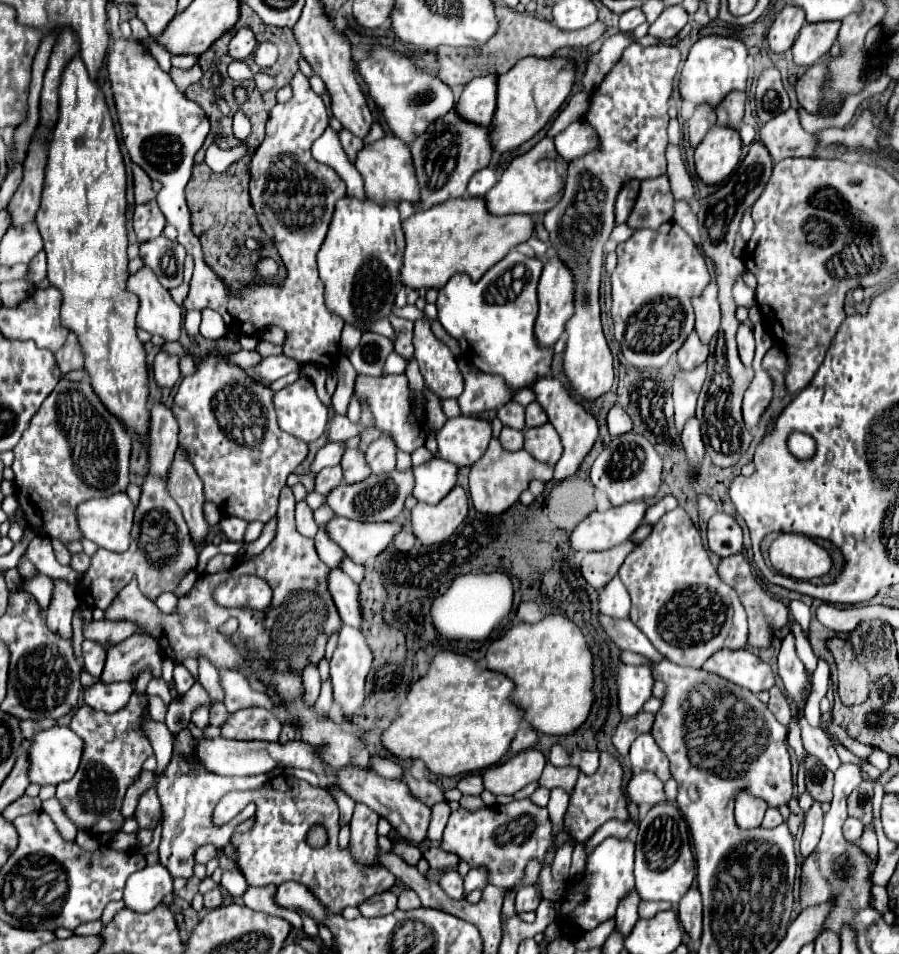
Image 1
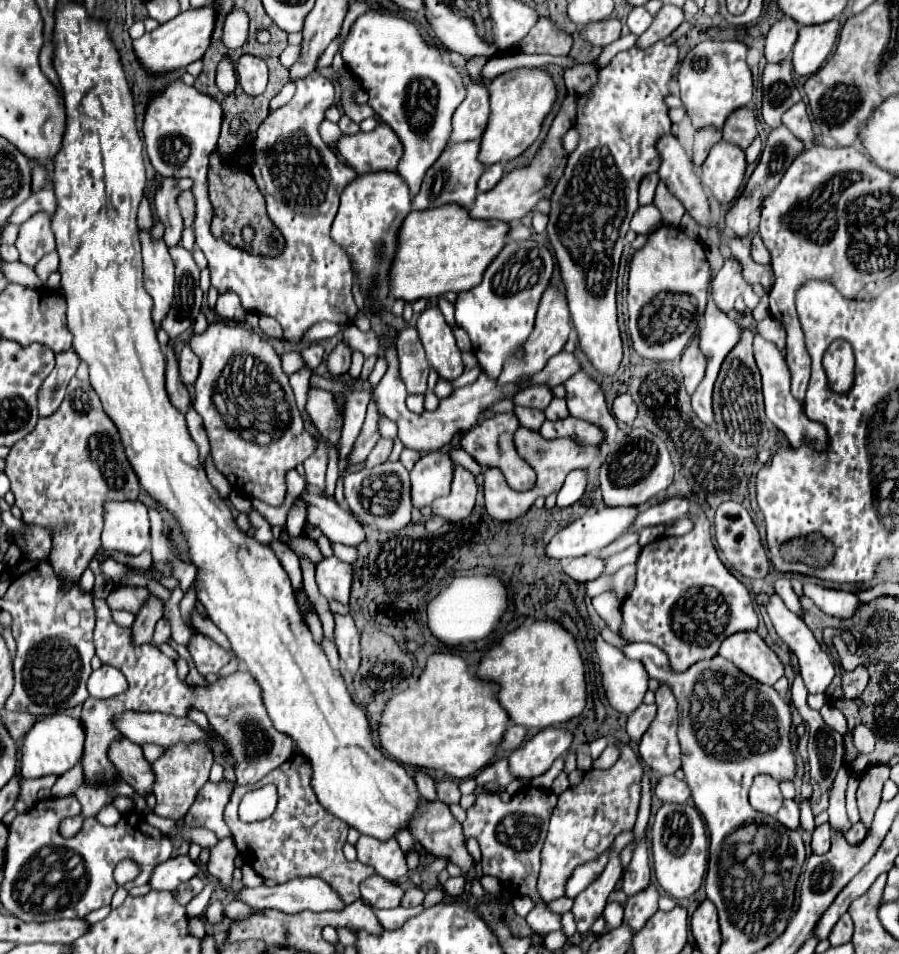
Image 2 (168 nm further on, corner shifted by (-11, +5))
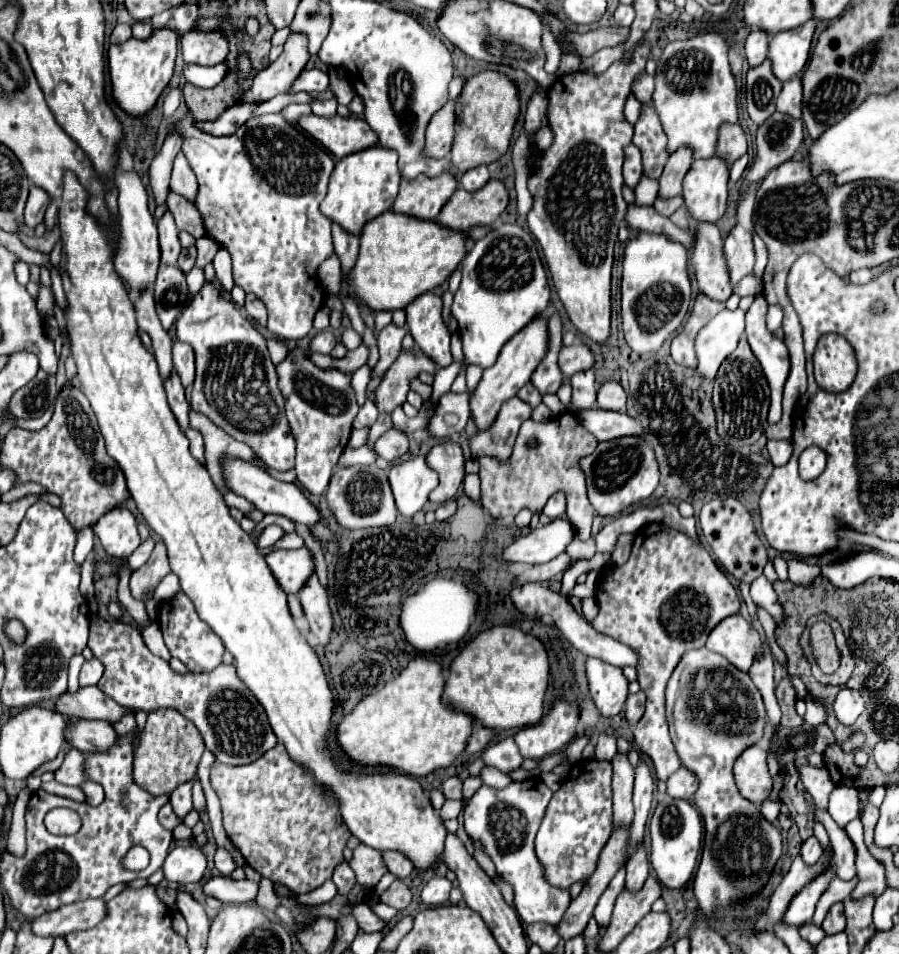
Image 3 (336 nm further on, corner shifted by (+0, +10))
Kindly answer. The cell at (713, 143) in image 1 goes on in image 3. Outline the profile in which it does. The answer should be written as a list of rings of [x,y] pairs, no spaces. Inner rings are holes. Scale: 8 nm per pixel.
[[[717,156],[695,160],[683,180],[687,214],[697,222],[717,222],[727,208],[729,166]]]

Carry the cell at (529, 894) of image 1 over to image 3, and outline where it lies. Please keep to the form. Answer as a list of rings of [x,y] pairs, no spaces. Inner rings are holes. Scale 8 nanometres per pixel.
[[[581,760],[571,768],[575,770],[553,794],[535,838],[535,852],[545,866],[547,880],[561,888],[593,874],[599,852],[611,836],[611,762]]]

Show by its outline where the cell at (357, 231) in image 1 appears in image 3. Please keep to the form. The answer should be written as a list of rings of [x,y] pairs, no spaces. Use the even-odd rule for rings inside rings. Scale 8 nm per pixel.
[[[371,146],[359,154],[349,154],[347,158],[337,160],[335,170],[331,172],[329,192],[321,202],[321,212],[333,222],[343,226],[351,234],[359,234],[365,222],[377,218],[393,206],[393,200],[399,192],[401,174],[397,168],[397,154],[383,146]]]

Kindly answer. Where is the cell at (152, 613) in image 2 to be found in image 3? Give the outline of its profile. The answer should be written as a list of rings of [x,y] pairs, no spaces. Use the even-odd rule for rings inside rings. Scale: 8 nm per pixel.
[[[159,540],[149,556],[149,560],[131,574],[131,594],[137,600],[143,600],[143,594],[147,590],[157,588],[157,584],[171,572],[167,550],[163,546],[163,540]]]

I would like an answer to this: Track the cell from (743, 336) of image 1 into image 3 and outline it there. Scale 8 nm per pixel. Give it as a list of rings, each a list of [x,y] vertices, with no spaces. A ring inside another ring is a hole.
[[[769,304],[767,326],[771,328],[771,332],[775,332],[781,326],[781,320],[783,320],[783,308],[781,306],[775,306],[775,304]]]

